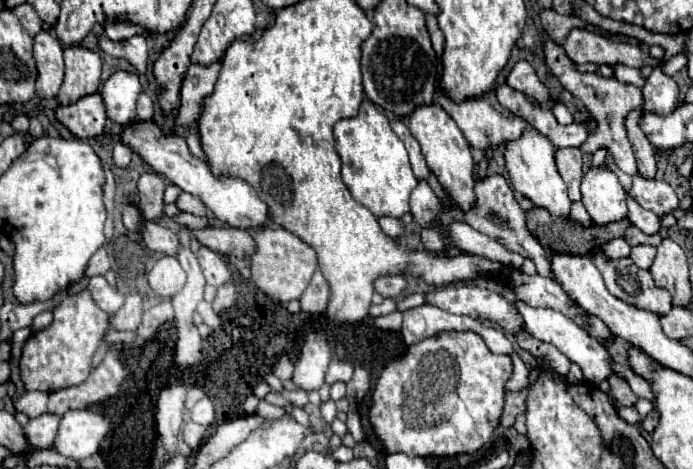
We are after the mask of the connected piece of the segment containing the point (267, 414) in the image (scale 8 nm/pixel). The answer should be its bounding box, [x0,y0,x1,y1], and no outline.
[255,401,281,419]

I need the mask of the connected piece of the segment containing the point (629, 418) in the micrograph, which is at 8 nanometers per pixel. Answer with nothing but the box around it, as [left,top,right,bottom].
[617,407,641,425]

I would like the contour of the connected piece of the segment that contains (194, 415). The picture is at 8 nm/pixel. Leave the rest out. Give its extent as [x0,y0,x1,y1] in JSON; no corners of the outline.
[189,397,215,427]

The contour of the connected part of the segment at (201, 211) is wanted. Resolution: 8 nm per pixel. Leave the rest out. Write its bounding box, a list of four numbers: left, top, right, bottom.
[177,193,207,217]

